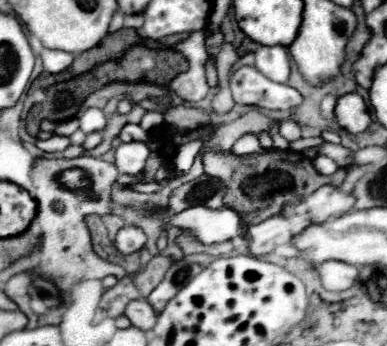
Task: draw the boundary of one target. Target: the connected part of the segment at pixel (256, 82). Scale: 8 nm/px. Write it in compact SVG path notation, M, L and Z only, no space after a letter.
M240 67L230 77L230 91L236 103L256 105L266 109L292 109L300 105L302 97L296 89L272 83L254 67Z

